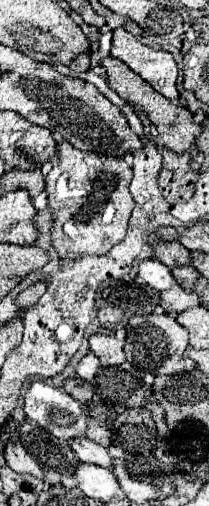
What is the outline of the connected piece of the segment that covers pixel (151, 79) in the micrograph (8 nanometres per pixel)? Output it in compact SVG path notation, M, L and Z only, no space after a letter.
M116 28L110 54L128 64L142 80L152 84L152 88L160 92L164 98L178 100L180 96L176 88L178 66L170 52L154 50L142 44L124 28Z

